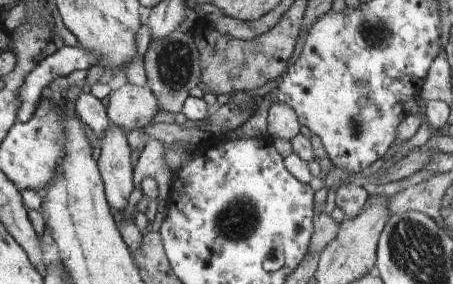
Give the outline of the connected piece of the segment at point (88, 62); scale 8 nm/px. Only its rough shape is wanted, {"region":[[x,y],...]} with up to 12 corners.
{"region":[[63,46],[46,56],[19,89],[16,122],[28,121],[43,87],[76,69],[98,64],[98,56]]}

